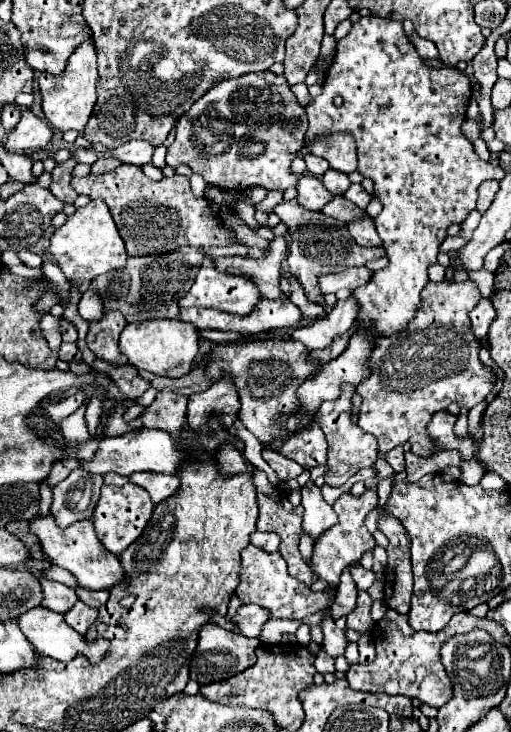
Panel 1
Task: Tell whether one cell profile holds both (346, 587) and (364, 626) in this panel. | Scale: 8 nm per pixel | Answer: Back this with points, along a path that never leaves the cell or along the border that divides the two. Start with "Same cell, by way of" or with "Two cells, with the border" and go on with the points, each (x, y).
Two cells, with the border (347, 617), (356, 609), (359, 591)

